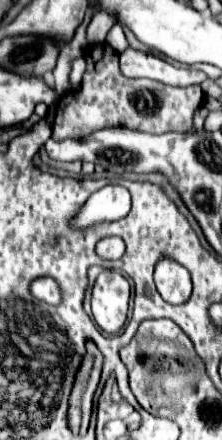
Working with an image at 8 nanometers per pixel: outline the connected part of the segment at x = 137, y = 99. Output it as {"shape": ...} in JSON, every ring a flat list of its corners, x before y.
{"shape":[[93,44,85,50,87,70,81,82,81,90,57,110,53,122,53,140,81,138,99,128,125,126,131,130,141,130,149,134,165,132,189,132,193,128,193,114,203,106,201,86,173,88,159,84,155,80,139,78,129,80,119,72,117,52,109,44]]}

